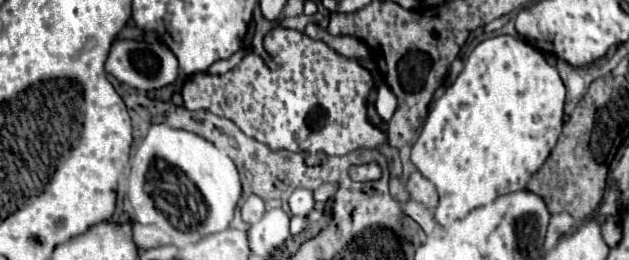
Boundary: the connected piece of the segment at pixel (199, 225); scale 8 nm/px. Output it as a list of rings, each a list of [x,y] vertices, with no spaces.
[[[165,123],[153,125],[131,161],[129,201],[135,209],[135,221],[143,225],[155,225],[187,243],[197,243],[201,237],[209,233],[227,229],[233,219],[233,211],[239,197],[241,197],[241,181],[235,163],[211,141],[199,137],[197,133],[175,129]]]

